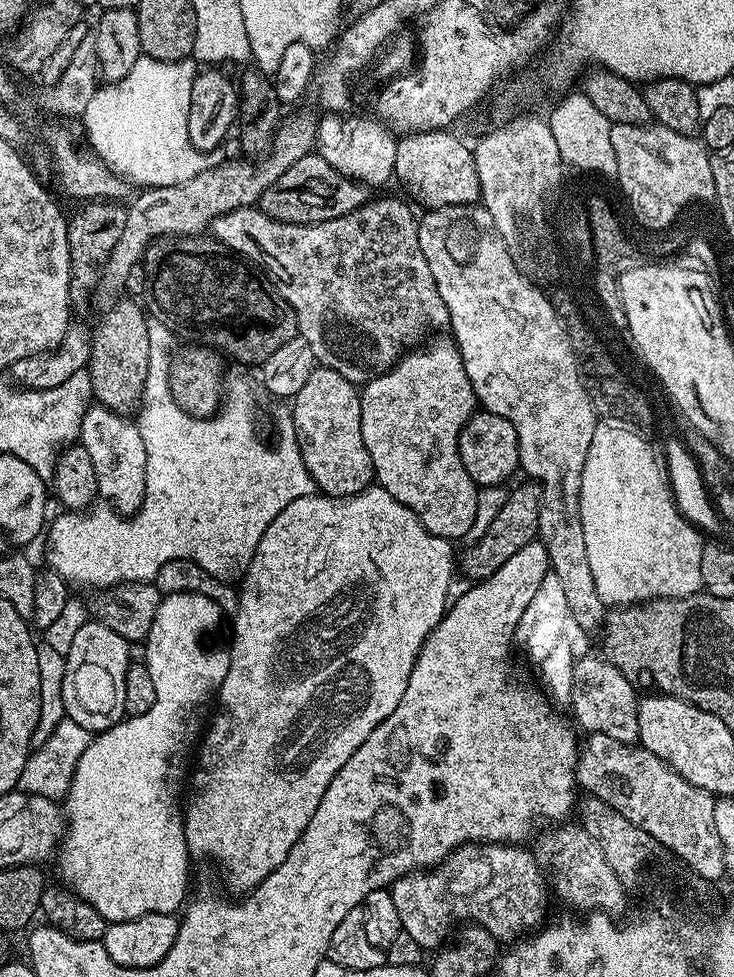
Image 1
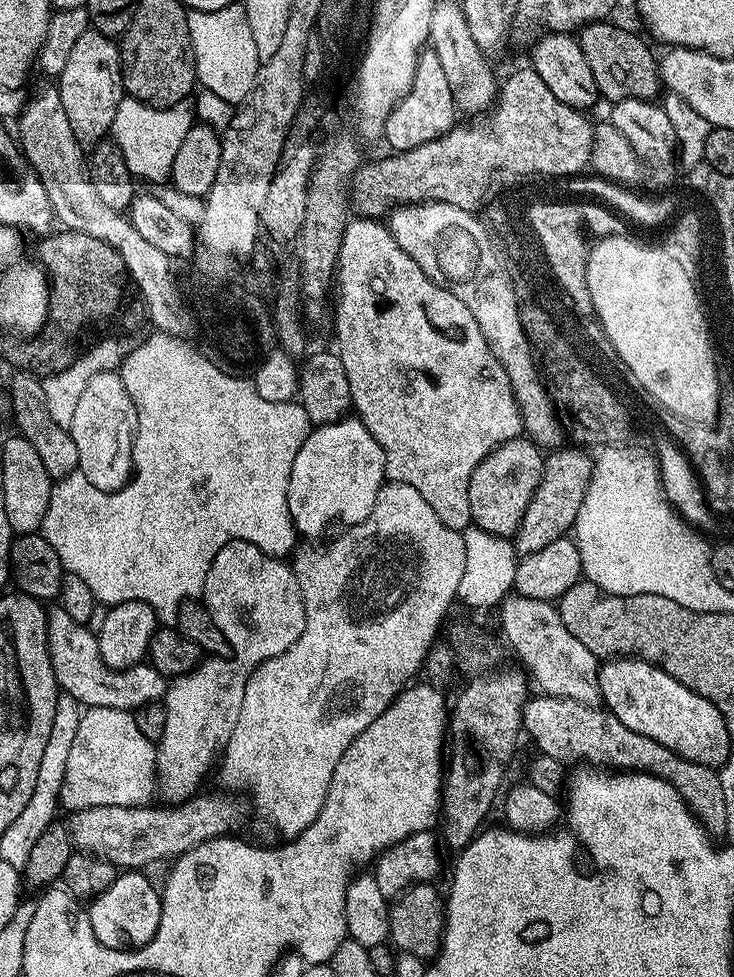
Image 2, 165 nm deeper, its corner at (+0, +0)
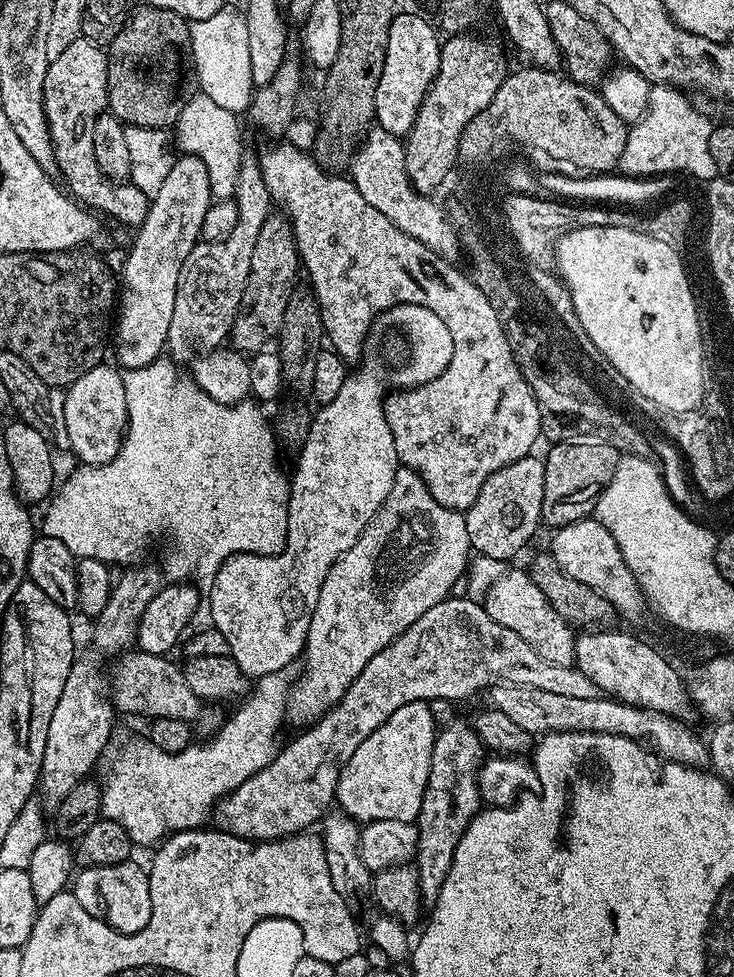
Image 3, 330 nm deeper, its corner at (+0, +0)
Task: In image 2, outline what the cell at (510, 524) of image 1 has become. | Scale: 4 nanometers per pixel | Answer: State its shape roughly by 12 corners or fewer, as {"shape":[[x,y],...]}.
{"shape":[[553,451],[514,533],[523,558],[576,523],[594,460]]}

